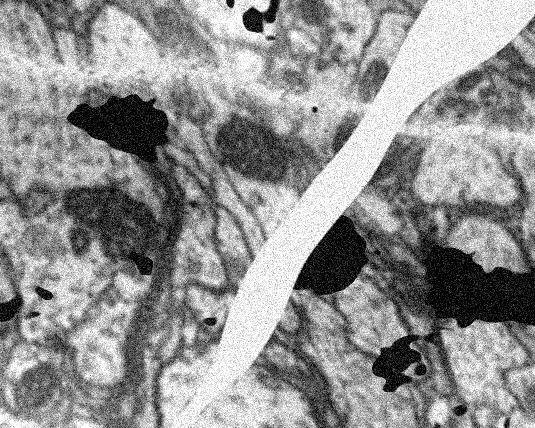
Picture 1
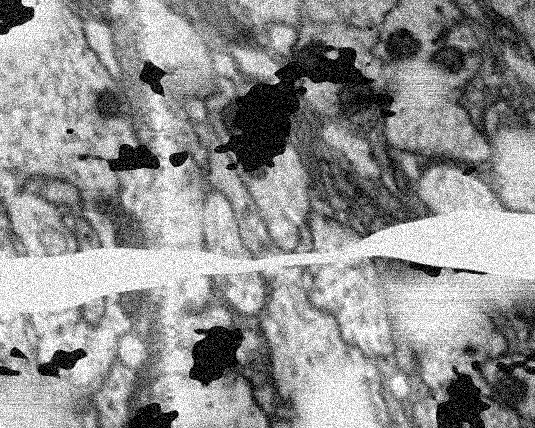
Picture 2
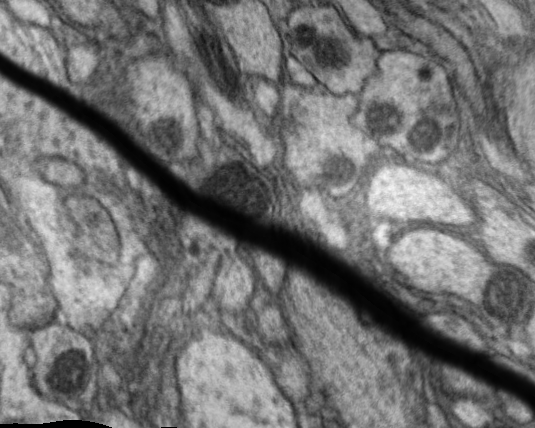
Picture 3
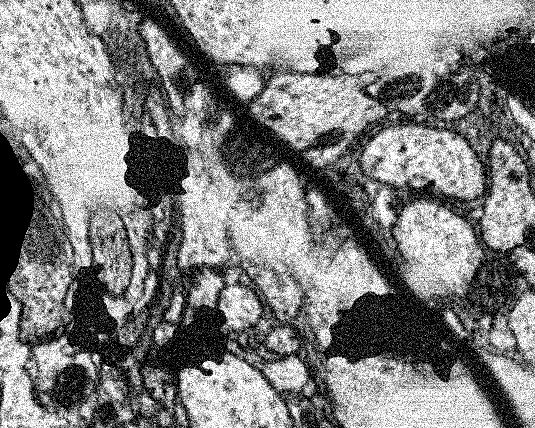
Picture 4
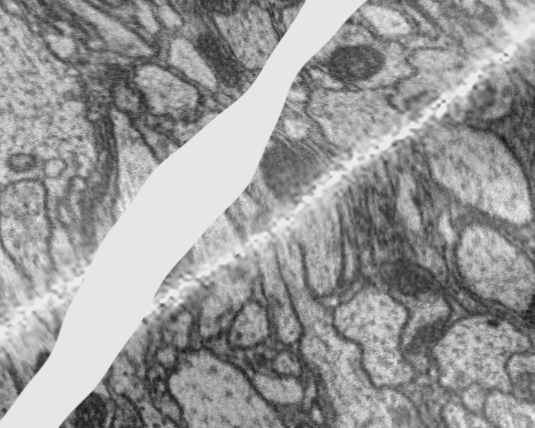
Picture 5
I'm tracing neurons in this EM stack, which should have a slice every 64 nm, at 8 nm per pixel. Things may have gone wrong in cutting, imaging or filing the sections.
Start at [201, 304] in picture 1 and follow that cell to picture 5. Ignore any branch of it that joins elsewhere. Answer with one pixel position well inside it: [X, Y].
[251, 326]

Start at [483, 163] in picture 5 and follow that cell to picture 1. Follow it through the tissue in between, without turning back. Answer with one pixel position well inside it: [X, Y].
[445, 172]

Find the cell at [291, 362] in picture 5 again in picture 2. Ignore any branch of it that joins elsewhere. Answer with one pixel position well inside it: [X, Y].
[246, 348]

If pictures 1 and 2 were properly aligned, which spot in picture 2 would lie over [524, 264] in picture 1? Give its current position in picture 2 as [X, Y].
[494, 204]

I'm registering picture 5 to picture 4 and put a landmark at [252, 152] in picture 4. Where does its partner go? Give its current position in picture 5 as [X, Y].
[283, 171]

